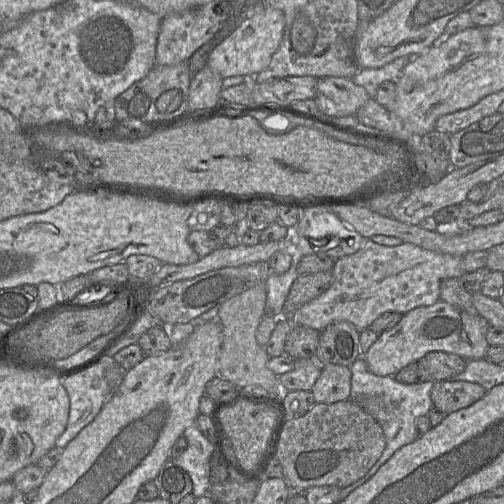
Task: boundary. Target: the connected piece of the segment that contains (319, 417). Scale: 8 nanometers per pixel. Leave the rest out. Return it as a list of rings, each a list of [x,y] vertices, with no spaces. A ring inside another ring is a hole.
[[[355,401],[315,403],[304,415],[286,421],[276,458],[283,467],[283,478],[297,492],[325,485],[342,489],[369,472],[385,445],[380,424]]]

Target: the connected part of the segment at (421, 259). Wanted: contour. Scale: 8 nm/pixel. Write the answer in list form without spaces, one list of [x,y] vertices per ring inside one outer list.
[[[364,238],[357,252],[336,259],[330,287],[320,296],[296,310],[291,322],[293,325],[322,331],[331,323],[346,321],[361,331],[368,329],[373,321],[383,313],[395,312],[403,315],[421,306],[431,306],[439,300],[440,284],[444,279],[459,279],[464,274],[461,257],[427,250],[404,241],[397,246],[385,246]]]

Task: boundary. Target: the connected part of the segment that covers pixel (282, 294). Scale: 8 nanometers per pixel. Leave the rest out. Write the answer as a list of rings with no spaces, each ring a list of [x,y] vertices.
[[[291,266],[288,271],[281,275],[271,274],[264,285],[267,291],[266,312],[281,317],[284,303],[286,302],[291,286],[299,276],[297,268]]]

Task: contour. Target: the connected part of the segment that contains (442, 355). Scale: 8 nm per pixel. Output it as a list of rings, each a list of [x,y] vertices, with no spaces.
[[[441,351],[429,352],[417,362],[429,373],[431,381],[452,380],[466,367],[465,359],[456,354]]]

